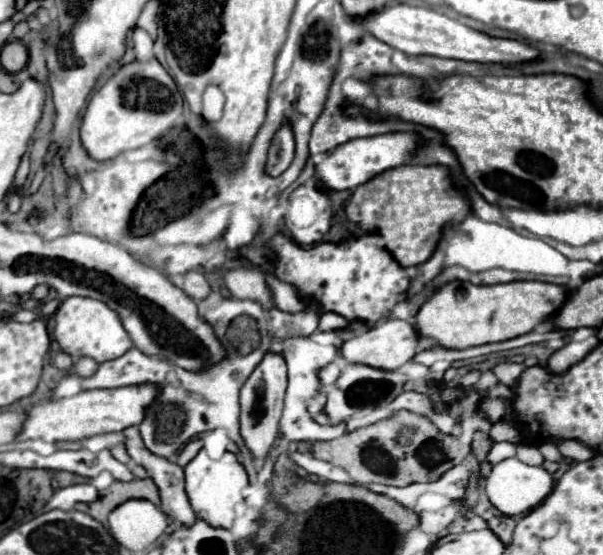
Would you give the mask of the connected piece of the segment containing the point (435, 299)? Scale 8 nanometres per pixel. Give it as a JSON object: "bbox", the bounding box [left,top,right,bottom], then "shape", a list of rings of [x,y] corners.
{"bbox":[415,281,565,349],"shape":[[[449,281],[447,285],[435,289],[421,305],[415,315],[415,327],[421,339],[433,339],[435,347],[441,349],[479,347],[529,333],[563,305],[565,295],[565,287],[543,281],[511,281],[501,285]]]}

